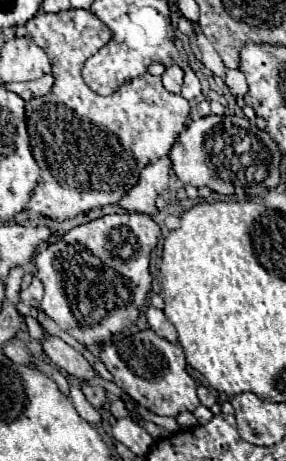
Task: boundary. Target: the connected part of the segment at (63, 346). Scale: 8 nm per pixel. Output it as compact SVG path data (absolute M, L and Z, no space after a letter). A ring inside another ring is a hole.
M44 336L40 344L42 344L44 354L60 370L64 370L64 372L68 372L80 380L92 380L94 378L94 368L90 366L90 362L78 350L68 346L64 340L60 340L56 336Z

